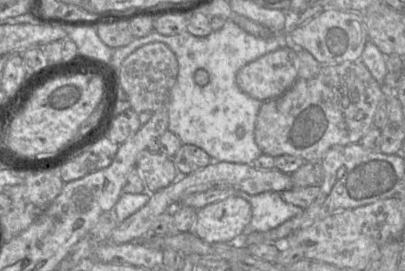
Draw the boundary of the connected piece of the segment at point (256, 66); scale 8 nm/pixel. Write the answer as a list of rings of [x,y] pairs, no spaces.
[[[283,47],[242,67],[236,82],[239,88],[261,102],[281,96],[298,80],[296,51]]]

